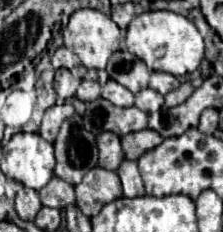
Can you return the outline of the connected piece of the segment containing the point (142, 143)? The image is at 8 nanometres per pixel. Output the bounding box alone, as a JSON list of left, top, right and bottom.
[122,129,162,161]

